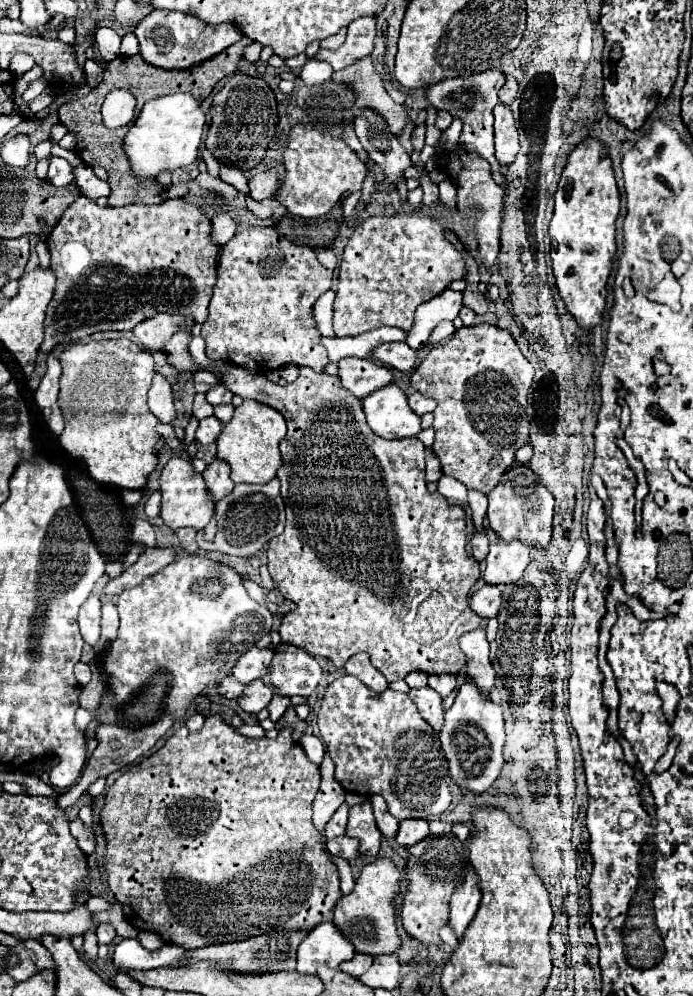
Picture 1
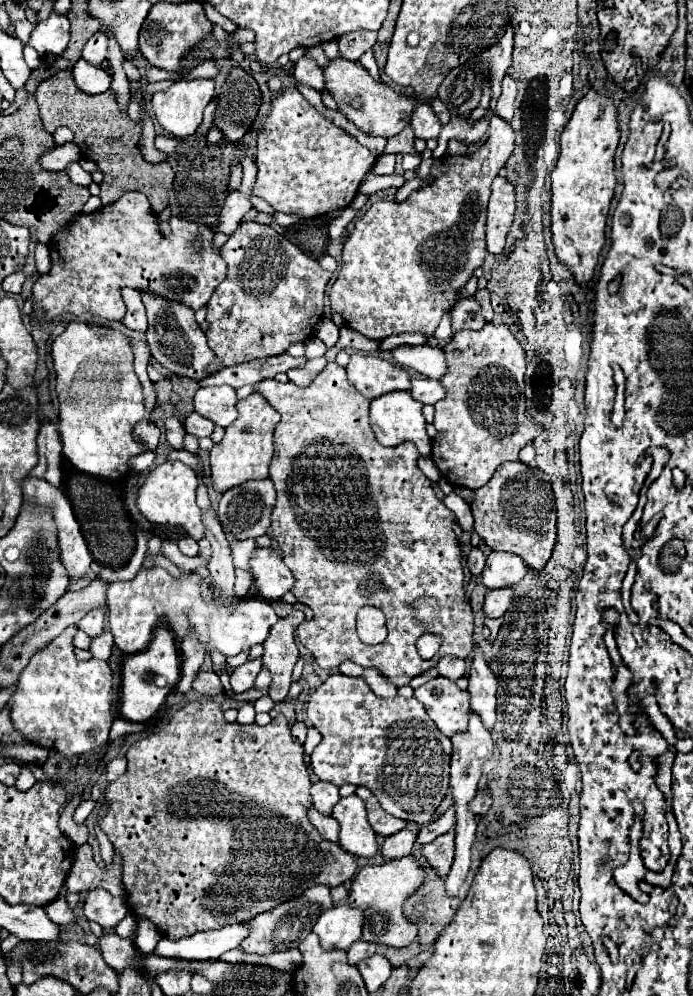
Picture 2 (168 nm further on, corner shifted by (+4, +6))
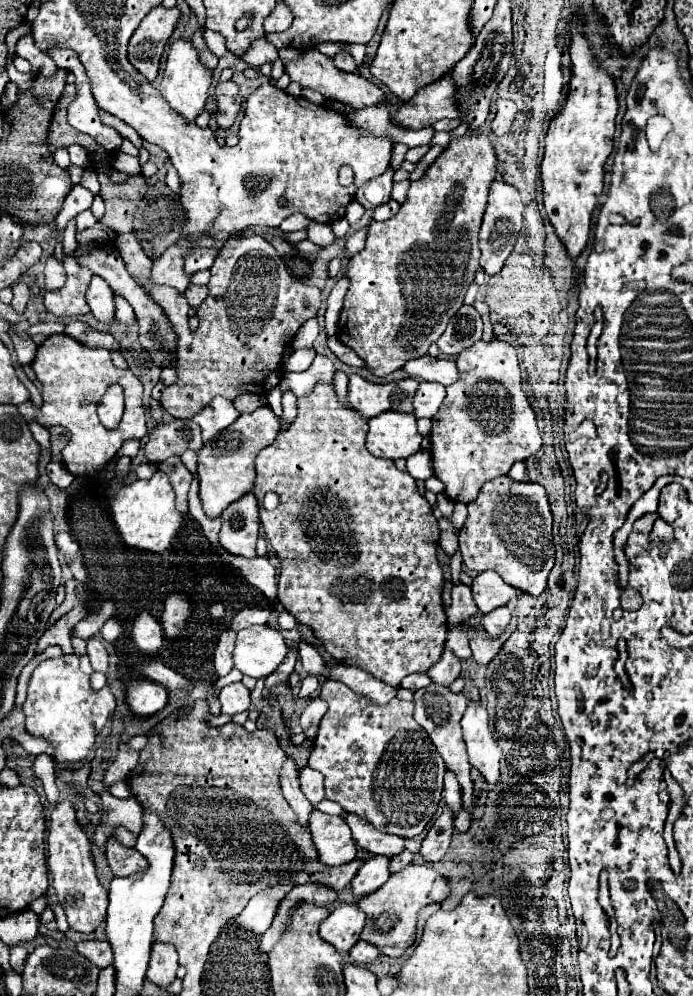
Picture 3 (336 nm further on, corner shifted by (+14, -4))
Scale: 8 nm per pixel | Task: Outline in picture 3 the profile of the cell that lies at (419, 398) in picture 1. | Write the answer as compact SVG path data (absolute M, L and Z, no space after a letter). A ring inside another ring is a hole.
M421 382L413 406L415 406L415 418L433 418L445 398L445 386L435 382Z

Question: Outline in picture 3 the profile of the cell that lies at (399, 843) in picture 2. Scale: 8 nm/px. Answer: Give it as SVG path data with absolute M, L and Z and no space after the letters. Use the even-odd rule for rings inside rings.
M371 858L367 860L357 876L351 882L351 890L355 898L363 898L367 894L373 894L375 890L381 888L389 878L389 858Z

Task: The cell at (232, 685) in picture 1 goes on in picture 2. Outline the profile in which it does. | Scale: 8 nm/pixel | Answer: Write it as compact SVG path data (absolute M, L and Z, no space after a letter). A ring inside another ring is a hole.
M199 672L193 682L193 688L207 698L215 698L223 694L223 684L215 672Z

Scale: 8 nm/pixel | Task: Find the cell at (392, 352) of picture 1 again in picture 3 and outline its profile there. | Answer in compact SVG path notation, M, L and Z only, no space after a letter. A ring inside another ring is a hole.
M431 356L417 358L413 362L407 362L403 370L417 380L439 382L443 386L449 386L449 384L457 382L457 378L459 378L455 362L445 360L445 358L431 358Z

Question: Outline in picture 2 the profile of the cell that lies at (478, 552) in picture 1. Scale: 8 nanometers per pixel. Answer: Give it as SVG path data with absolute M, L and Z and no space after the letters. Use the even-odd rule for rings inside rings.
M471 548L471 552L469 552L469 570L471 570L471 574L475 574L475 576L479 576L481 574L481 570L483 570L483 564L485 564L485 554L481 552L481 548Z

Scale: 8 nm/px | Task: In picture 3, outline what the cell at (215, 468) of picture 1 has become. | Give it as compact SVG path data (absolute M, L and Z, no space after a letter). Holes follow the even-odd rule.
M221 630L217 648L215 648L215 672L217 676L225 676L233 668L233 646L235 646L235 632L233 630Z

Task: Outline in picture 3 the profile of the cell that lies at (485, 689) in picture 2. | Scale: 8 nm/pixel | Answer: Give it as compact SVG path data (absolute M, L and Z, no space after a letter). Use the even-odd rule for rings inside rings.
M471 700L461 720L461 728L463 728L463 740L467 744L471 766L475 766L489 784L497 784L501 748L493 738L487 720L489 718L487 718L485 704Z

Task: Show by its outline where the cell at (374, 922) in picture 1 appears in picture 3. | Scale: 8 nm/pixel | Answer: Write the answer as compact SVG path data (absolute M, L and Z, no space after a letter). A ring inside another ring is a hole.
M409 864L401 874L391 874L389 880L381 886L381 890L375 890L373 896L365 896L359 900L359 906L367 910L367 926L361 934L361 940L367 940L367 942L373 942L373 946L377 946L383 954L387 956L403 956L403 952L415 942L415 932L417 932L417 912L423 908L423 906L429 906L429 904L441 904L451 892L451 886L447 882L447 878L433 870L433 868L427 868L427 866L415 866L415 864Z

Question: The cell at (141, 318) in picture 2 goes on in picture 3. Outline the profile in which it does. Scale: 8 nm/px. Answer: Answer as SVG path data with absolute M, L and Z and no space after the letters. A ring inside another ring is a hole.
M93 274L91 278L91 284L89 284L89 290L87 290L87 304L91 308L91 314L105 322L105 324L111 324L113 318L115 318L115 302L113 302L113 290L109 288L109 284Z

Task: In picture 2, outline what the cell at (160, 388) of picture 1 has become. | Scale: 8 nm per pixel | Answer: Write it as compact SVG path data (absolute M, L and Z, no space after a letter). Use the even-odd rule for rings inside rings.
M169 416L169 418L165 420L165 426L167 426L167 442L169 442L173 448L183 448L185 430L183 430L181 422L177 420L177 416Z

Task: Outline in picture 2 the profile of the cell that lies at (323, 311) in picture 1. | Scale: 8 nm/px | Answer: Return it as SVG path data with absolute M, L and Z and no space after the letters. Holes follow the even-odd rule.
M323 318L319 324L317 324L317 330L315 334L329 346L333 346L337 340L339 340L339 326L331 320L331 318Z

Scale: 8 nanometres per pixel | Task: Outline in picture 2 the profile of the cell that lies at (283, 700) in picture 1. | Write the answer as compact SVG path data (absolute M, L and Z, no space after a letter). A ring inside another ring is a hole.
M293 610L289 616L279 618L263 644L265 646L263 666L271 674L269 696L275 704L283 702L289 692L291 670L299 658L299 650L295 644L295 630L303 620L305 620L305 614L299 610Z

